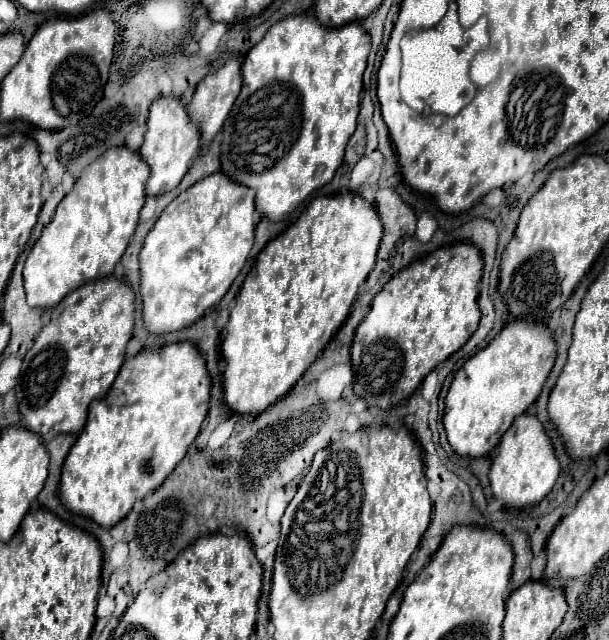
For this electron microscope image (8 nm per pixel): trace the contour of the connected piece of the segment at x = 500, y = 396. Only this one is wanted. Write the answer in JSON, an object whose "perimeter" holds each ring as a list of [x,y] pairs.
{"perimeter":[[[515,320],[495,336],[487,348],[471,356],[455,374],[445,398],[443,426],[451,448],[459,456],[487,456],[513,424],[541,394],[553,368],[557,350],[551,332],[541,324]]]}

